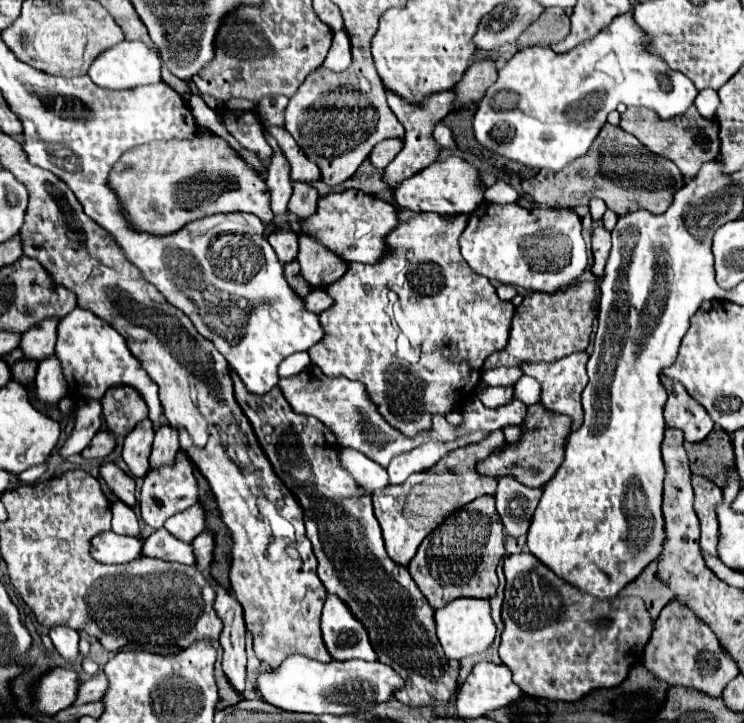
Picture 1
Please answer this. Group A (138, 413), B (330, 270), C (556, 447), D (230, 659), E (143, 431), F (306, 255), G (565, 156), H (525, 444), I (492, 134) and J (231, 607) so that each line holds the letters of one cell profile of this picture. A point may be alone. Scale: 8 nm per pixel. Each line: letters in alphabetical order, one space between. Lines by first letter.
A
B F
C H
D J
E
G I

